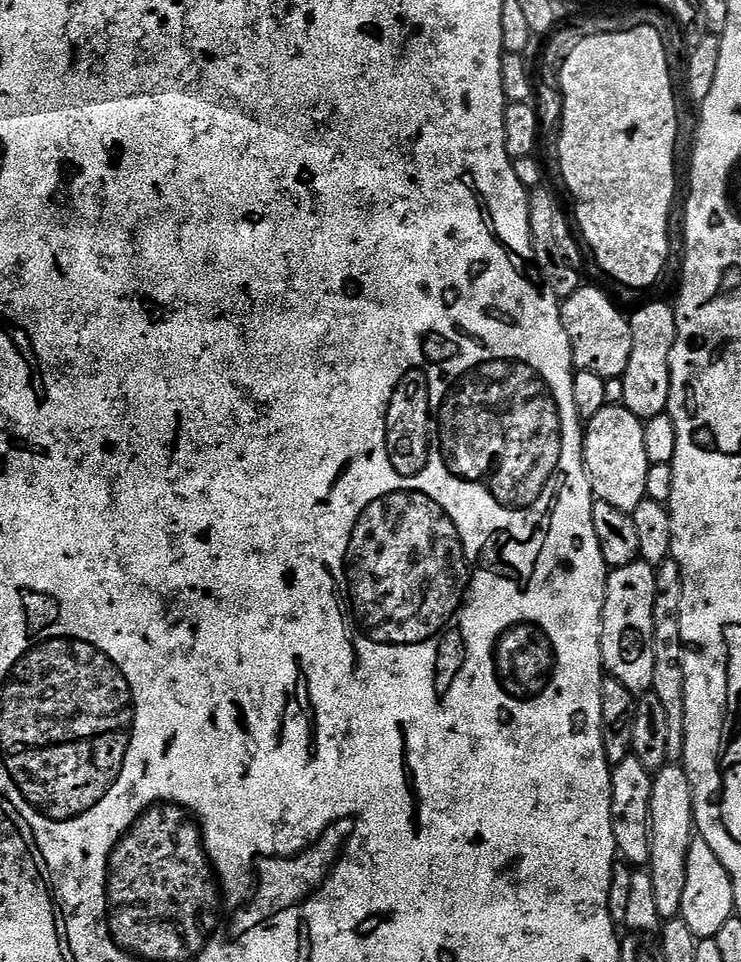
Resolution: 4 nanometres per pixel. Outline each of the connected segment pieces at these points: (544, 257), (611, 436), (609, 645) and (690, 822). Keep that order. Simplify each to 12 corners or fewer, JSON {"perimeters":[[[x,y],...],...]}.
{"perimeters":[[[541,186],[528,197],[536,267],[563,298],[581,288],[582,244]],[[623,403],[587,421],[596,500],[631,513],[648,495],[648,433]],[[656,568],[608,573],[604,667],[633,694],[654,678]],[[679,763],[652,778],[654,902],[680,915],[696,798]]]}

